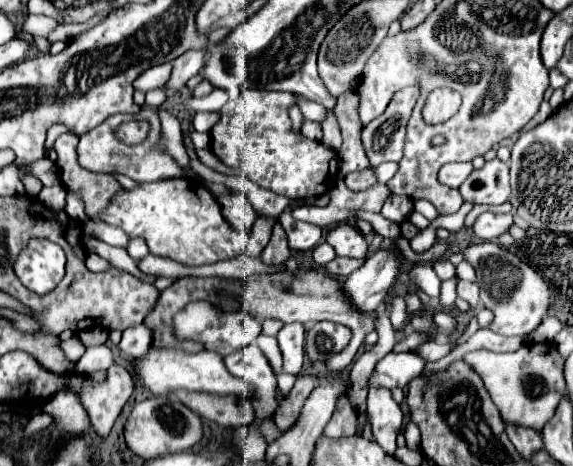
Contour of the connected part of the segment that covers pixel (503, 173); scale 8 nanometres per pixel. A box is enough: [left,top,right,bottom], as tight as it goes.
[460,157,510,205]

